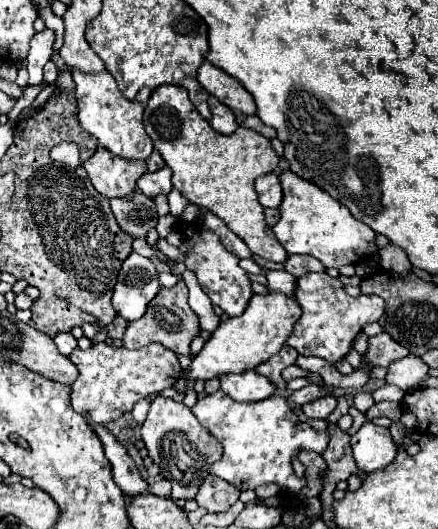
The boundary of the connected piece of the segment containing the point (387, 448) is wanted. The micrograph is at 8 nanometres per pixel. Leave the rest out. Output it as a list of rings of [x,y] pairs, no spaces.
[[[365,422],[361,430],[351,436],[353,458],[363,472],[375,472],[389,466],[395,460],[397,446],[387,428],[377,428],[373,422]]]

